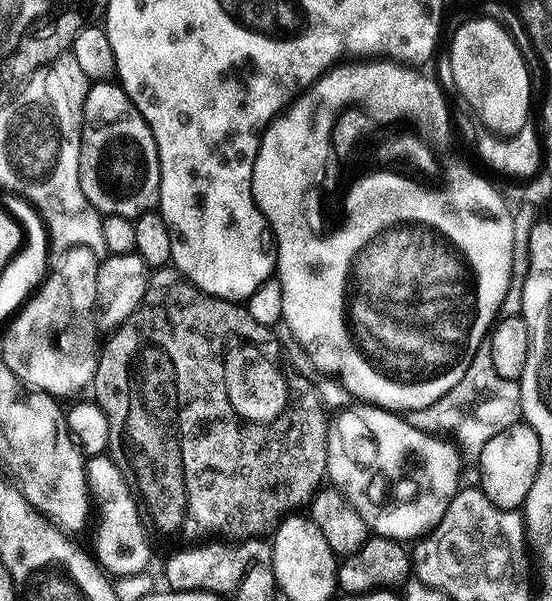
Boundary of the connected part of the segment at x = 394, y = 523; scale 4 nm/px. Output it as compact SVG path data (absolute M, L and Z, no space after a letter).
M361 401L333 416L328 433L326 474L329 482L364 517L374 535L399 541L417 541L438 524L452 497L460 490L464 460L449 438L429 435L406 422L401 414Z

